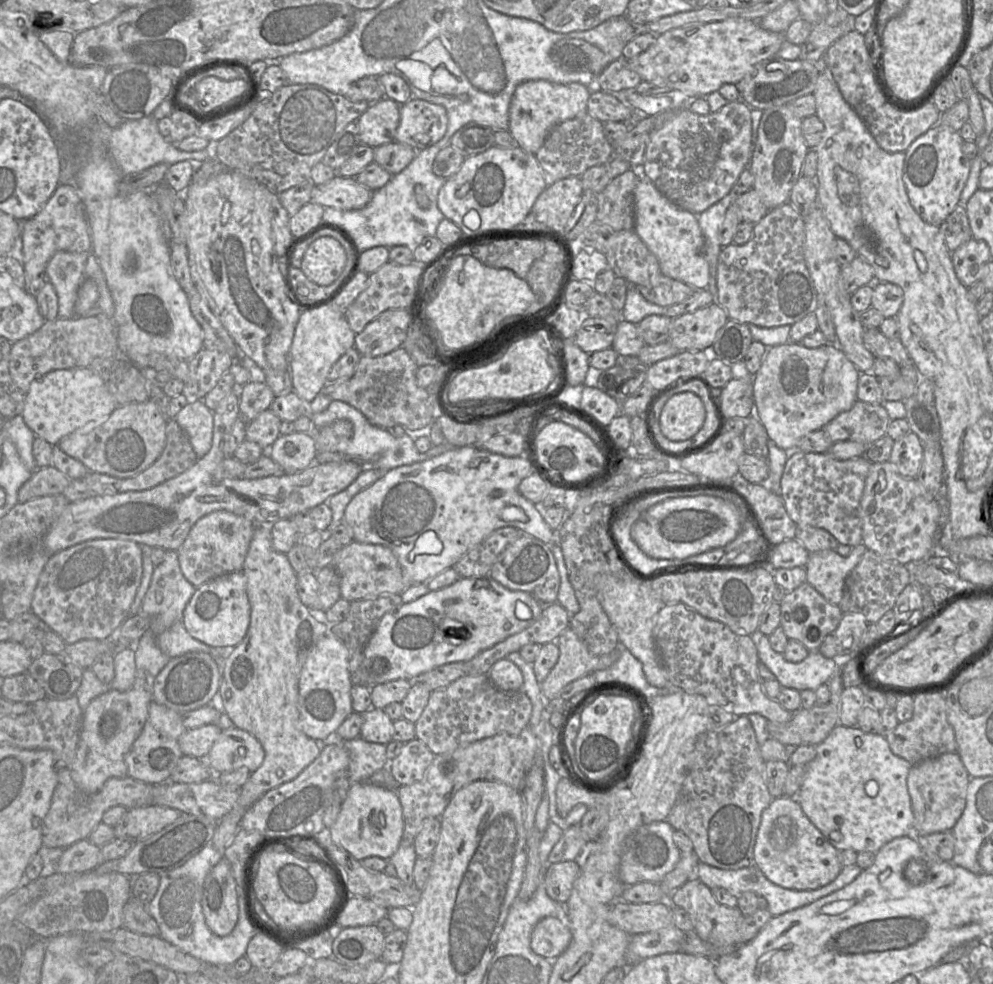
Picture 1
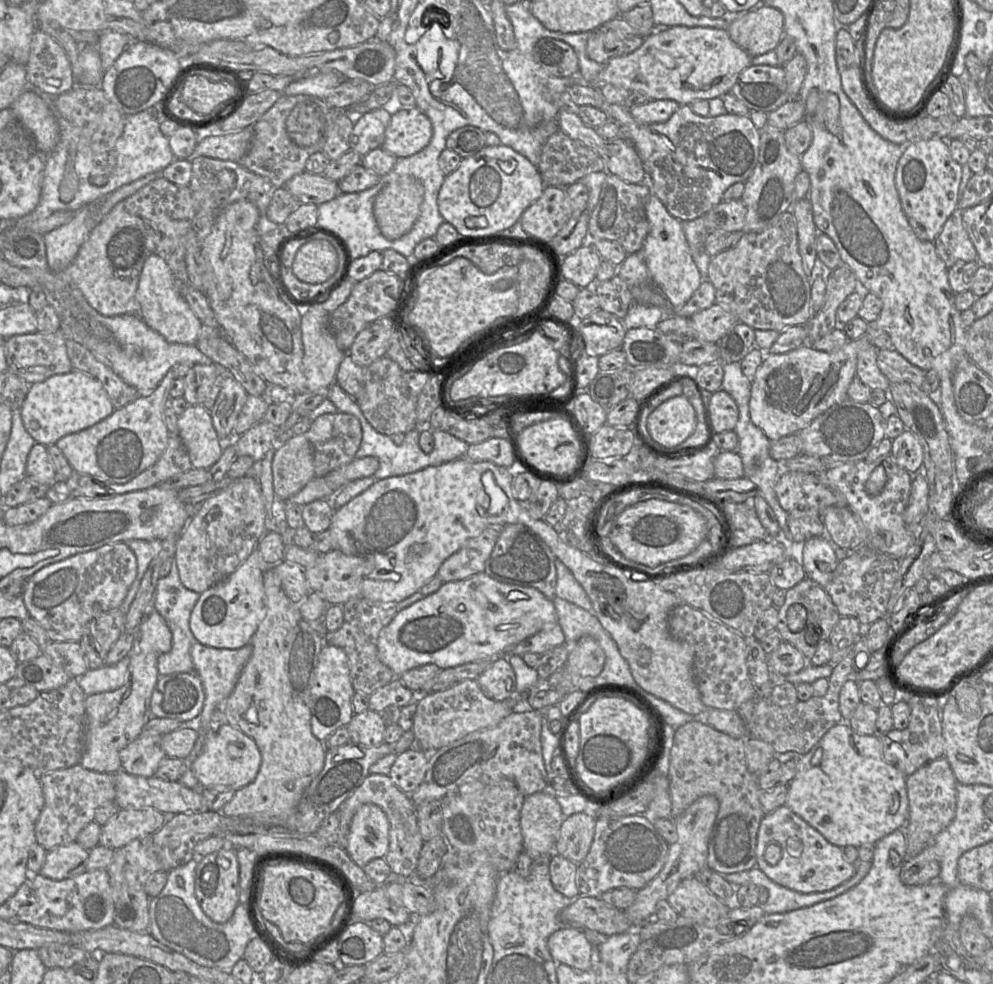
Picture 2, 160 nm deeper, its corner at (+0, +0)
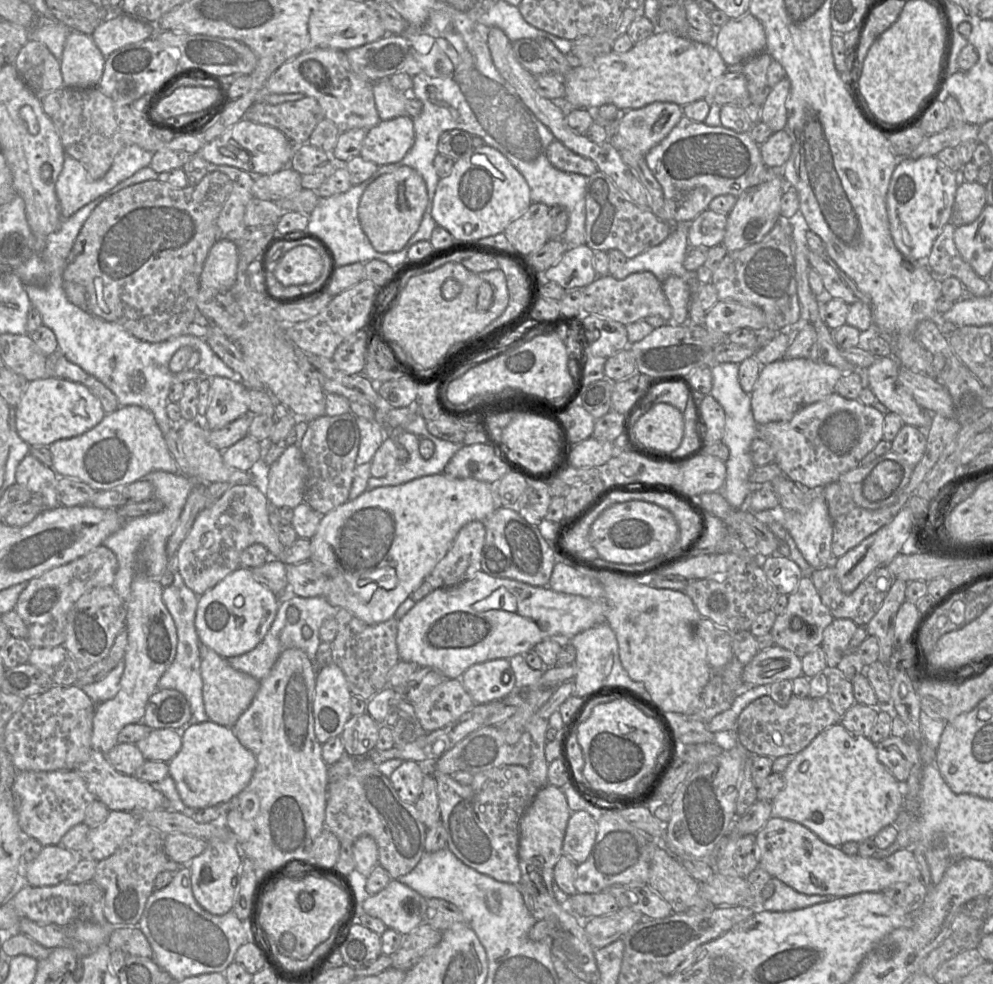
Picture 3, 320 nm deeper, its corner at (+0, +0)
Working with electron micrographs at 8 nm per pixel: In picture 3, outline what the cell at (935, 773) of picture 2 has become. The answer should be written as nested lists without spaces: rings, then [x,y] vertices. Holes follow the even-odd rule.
[[[771,817],[756,833],[756,842],[758,865],[772,877],[806,895],[844,897],[862,892],[882,892],[893,884],[921,879],[911,849],[900,849],[883,859],[859,854],[849,856],[840,847],[823,842],[802,824],[784,818]]]

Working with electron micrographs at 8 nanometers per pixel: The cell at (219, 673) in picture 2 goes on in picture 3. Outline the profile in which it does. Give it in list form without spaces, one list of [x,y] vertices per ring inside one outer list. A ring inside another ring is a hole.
[[[288,594],[281,599],[277,615],[263,640],[253,650],[226,659],[234,669],[245,672],[259,681],[269,674],[281,653],[286,649],[297,648],[303,650],[315,664],[316,652],[321,643],[320,627],[325,620],[335,617],[338,609],[332,606],[323,596],[300,597]],[[292,606],[300,612],[299,620],[295,624],[288,623],[286,619],[286,612]]]

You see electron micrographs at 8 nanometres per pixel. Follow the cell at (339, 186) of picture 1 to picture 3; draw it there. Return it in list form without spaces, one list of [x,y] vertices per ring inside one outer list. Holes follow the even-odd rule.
[[[289,165],[273,174],[254,178],[252,194],[261,200],[279,201],[303,189],[301,174]]]

